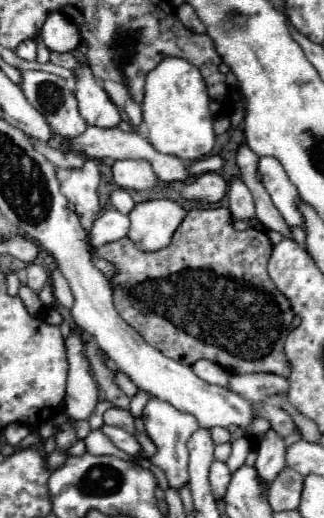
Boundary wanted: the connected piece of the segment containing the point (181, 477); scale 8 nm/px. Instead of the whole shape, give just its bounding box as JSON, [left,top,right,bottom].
[144,399,198,487]

